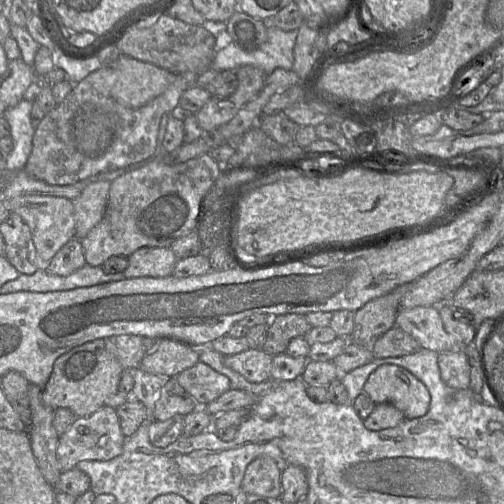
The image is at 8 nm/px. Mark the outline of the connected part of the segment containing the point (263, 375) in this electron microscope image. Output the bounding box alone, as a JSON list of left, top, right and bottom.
[224,347,274,383]

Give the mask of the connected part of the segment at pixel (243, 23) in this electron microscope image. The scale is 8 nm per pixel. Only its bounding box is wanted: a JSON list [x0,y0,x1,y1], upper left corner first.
[225,11,267,51]

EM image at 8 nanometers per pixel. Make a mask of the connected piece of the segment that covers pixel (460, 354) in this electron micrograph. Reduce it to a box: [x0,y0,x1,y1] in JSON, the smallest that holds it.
[438,345,471,389]

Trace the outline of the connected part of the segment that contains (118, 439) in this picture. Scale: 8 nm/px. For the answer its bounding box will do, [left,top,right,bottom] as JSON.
[57,405,126,472]

